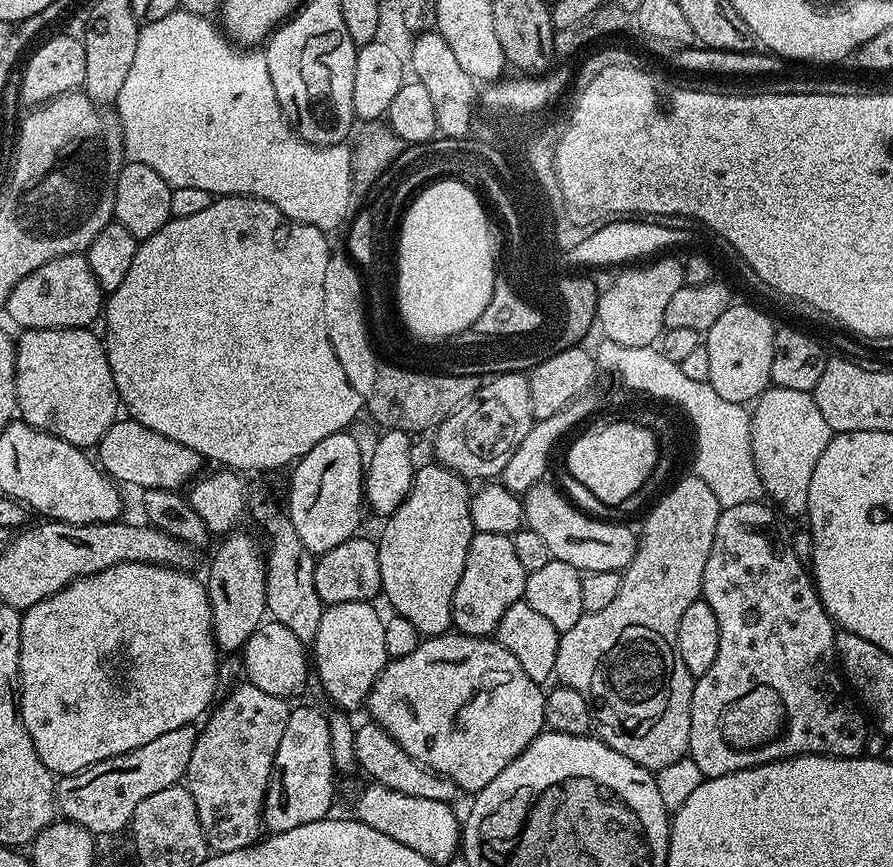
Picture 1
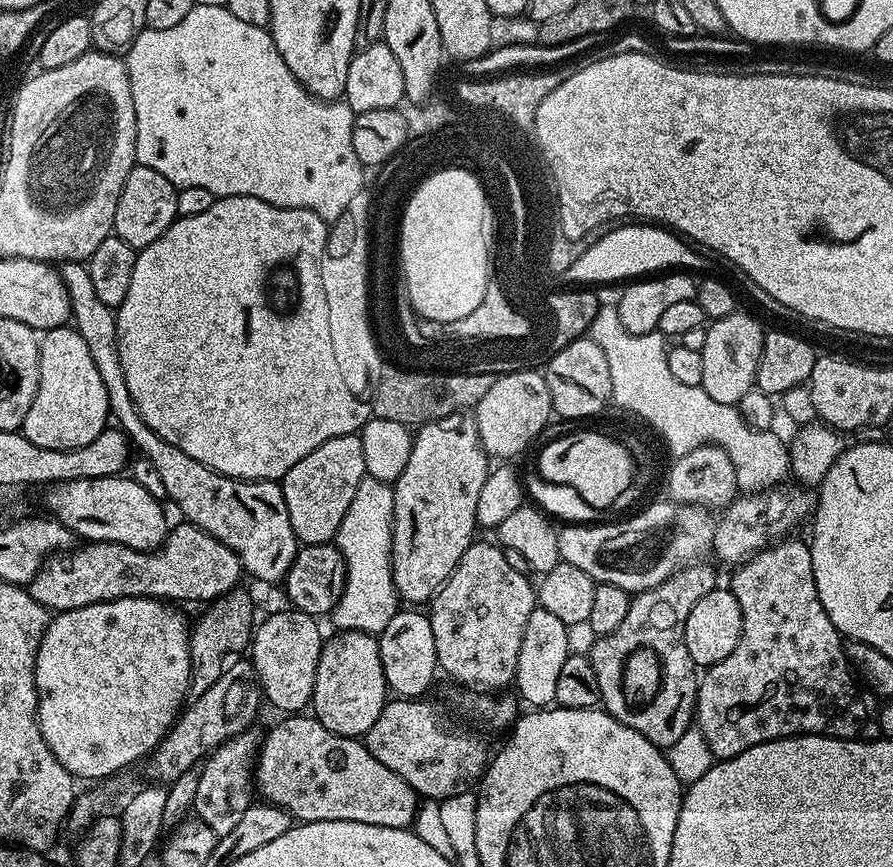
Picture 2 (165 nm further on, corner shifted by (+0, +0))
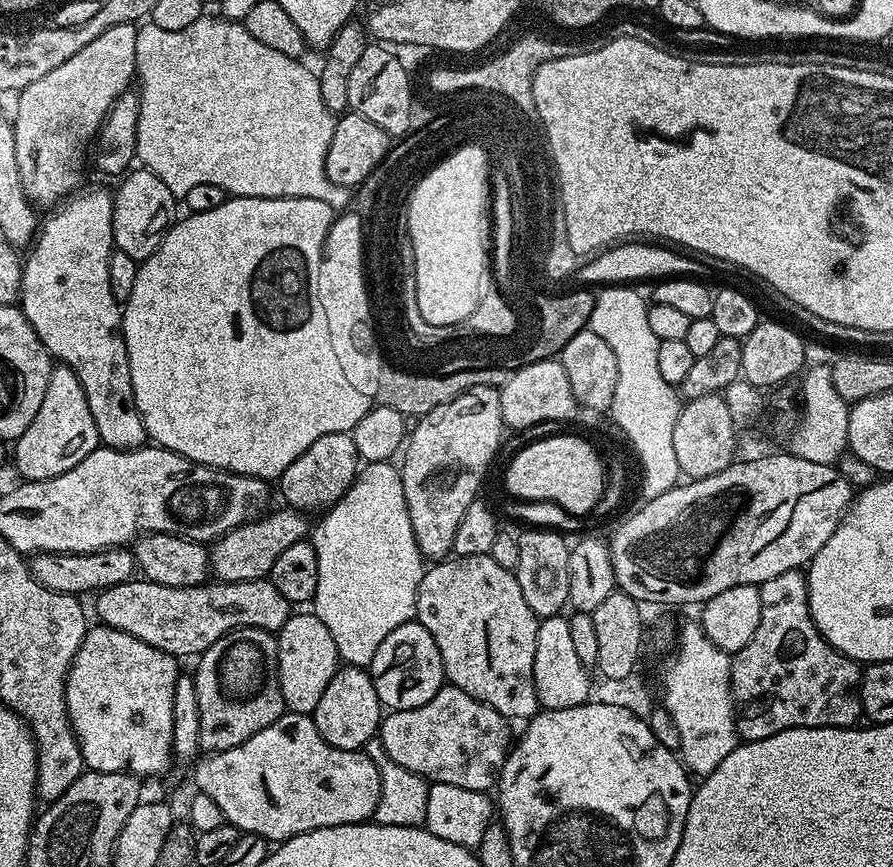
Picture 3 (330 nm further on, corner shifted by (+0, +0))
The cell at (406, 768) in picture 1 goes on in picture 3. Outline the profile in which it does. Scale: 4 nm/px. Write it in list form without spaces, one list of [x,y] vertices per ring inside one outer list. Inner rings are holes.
[[[445,686],[422,706],[414,706],[414,710],[389,711],[380,721],[378,738],[382,742],[384,752],[398,766],[406,766],[414,774],[423,776],[425,780],[436,783],[450,783],[453,786],[462,786],[463,789],[487,793],[492,784],[500,779],[500,772],[510,751],[508,740],[509,721],[498,710],[478,702],[478,698],[470,698],[466,690],[458,690]]]

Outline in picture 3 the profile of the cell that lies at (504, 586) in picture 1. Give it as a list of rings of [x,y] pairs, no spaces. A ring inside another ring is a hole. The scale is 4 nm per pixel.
[[[492,555],[457,556],[433,563],[418,586],[415,619],[434,638],[442,654],[442,666],[447,683],[466,690],[470,698],[478,698],[486,706],[498,710],[509,721],[527,722],[541,711],[540,699],[534,686],[534,646],[540,620],[526,606],[522,586],[518,586],[515,571],[498,566]]]

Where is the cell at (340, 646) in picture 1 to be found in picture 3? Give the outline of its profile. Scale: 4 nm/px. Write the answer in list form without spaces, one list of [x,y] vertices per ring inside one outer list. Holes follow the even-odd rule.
[[[360,666],[337,668],[334,678],[330,678],[330,686],[326,686],[326,691],[322,694],[318,706],[310,715],[318,726],[318,734],[322,734],[322,738],[326,738],[330,746],[338,746],[338,750],[363,749],[368,741],[379,733],[382,719],[382,705],[378,698],[378,690],[374,690],[371,671]]]

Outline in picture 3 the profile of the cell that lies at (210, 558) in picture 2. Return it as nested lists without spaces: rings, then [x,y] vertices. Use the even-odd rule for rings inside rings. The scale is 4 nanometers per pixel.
[[[280,506],[277,512],[264,516],[261,520],[249,519],[230,530],[210,548],[210,572],[219,583],[250,582],[263,580],[271,573],[274,562],[286,551],[286,546],[294,546],[294,542],[305,539],[310,532],[310,520],[298,508]]]

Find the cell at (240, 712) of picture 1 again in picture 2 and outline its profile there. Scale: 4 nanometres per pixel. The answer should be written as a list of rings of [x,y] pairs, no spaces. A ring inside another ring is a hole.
[[[256,730],[240,732],[222,746],[212,751],[212,755],[203,761],[202,778],[194,797],[195,819],[206,822],[216,837],[230,834],[242,814],[254,803],[254,769],[262,743],[261,733]]]

